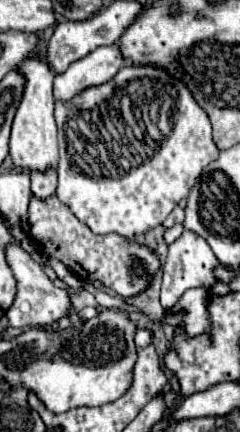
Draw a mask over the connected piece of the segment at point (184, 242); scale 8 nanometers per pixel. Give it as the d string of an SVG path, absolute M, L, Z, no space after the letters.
M185 230L181 234L181 238L169 246L169 252L165 258L165 268L163 268L165 270L163 272L165 286L161 284L161 306L173 308L187 290L213 286L215 284L213 282L213 266L217 266L217 258L215 258L213 250L209 248L209 244L201 236Z

